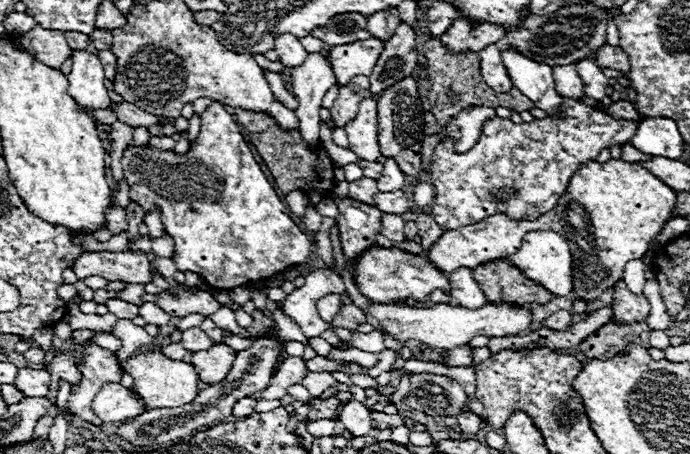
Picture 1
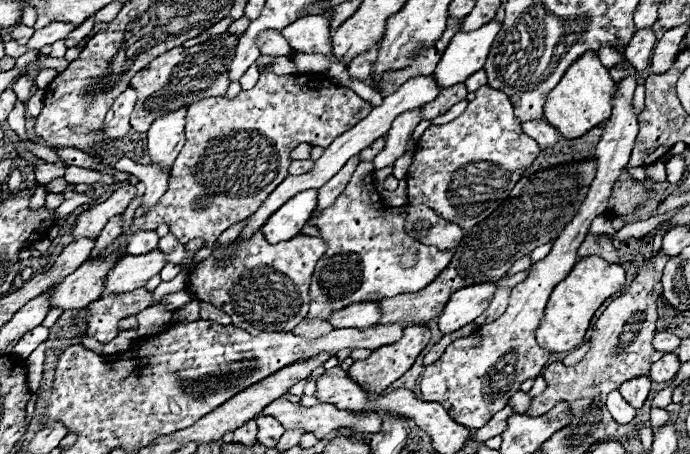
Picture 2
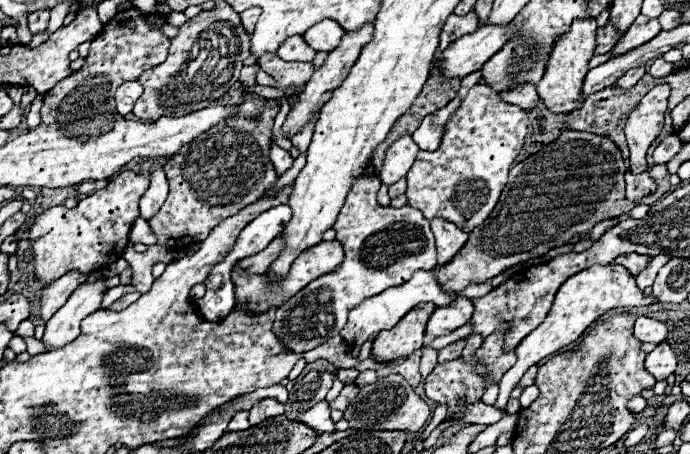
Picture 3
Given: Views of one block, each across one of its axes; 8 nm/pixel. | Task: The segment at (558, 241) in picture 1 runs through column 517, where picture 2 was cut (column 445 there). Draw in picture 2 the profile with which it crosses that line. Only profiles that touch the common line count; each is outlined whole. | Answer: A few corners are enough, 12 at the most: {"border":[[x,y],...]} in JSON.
{"border":[[372,162],[316,226],[306,318],[418,292],[452,258],[404,230]]}

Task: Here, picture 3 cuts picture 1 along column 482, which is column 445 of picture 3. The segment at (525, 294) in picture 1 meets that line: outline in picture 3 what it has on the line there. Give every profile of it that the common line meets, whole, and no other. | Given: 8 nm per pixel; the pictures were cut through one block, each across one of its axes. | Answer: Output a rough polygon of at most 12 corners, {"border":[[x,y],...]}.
{"border":[[566,130],[512,166],[496,208],[434,278],[462,292],[544,256],[626,200],[606,136]]}

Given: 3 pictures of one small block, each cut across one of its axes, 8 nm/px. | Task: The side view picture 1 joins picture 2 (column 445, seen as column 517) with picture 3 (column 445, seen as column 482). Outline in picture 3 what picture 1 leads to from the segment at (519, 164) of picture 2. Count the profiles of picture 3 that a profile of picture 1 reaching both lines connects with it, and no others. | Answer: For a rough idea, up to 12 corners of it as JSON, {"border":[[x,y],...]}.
{"border":[[486,84],[418,152],[408,204],[472,232],[494,210],[528,114]]}

